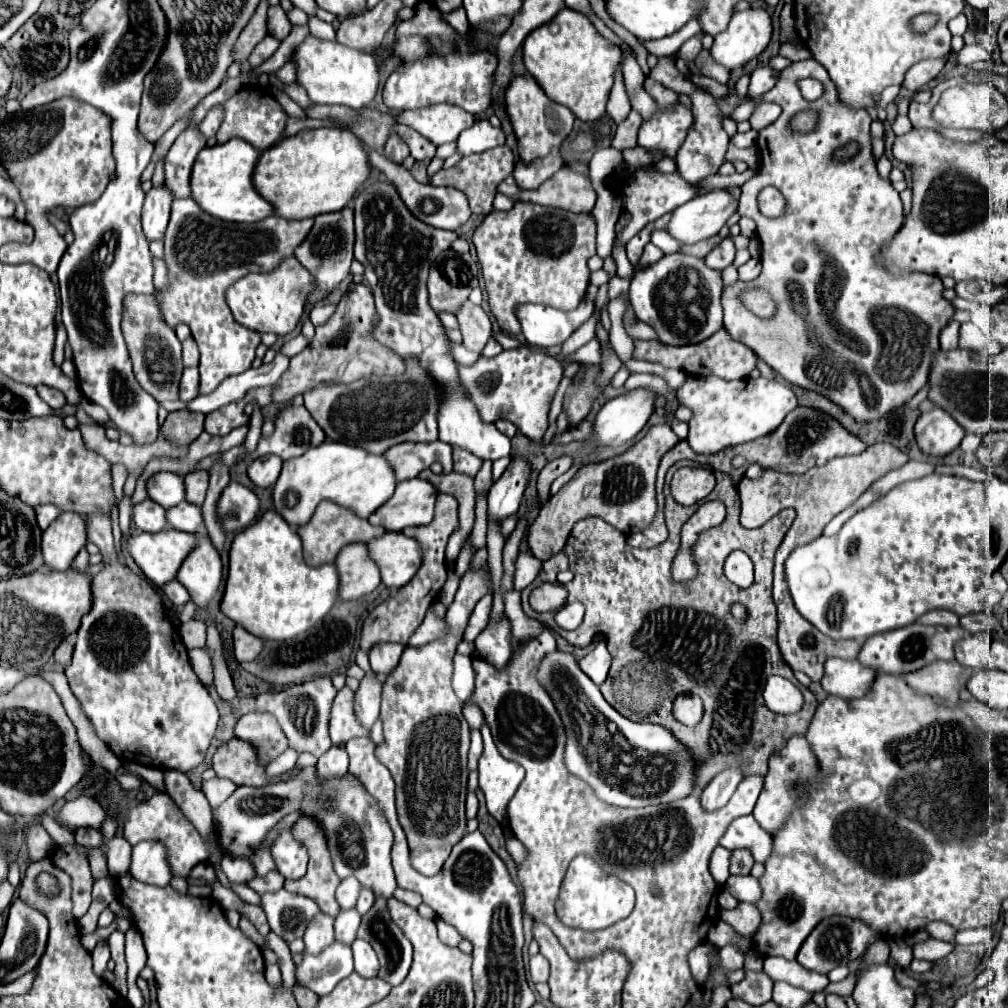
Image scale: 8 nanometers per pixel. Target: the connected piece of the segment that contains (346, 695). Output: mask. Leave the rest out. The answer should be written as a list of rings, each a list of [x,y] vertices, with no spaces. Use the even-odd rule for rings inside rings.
[[[343,686],[333,700],[331,718],[329,718],[329,736],[335,742],[347,742],[353,736],[367,736],[367,730],[361,726],[353,712],[353,692]]]

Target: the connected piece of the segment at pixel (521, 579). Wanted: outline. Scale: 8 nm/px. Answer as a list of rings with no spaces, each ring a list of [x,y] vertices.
[[[519,552],[517,560],[515,560],[515,574],[513,574],[513,588],[517,592],[521,592],[523,588],[527,588],[537,574],[541,572],[543,562],[535,560],[535,556],[531,552]]]

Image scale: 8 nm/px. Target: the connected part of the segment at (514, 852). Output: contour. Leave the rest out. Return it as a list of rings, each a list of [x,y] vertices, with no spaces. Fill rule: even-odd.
[[[507,836],[507,852],[511,854],[511,858],[515,860],[515,864],[523,864],[527,858],[527,848],[515,838],[515,836]]]

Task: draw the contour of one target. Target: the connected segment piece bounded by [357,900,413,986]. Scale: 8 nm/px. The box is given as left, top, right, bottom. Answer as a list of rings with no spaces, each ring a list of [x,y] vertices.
[[[375,900],[373,908],[361,918],[357,938],[369,940],[369,944],[377,952],[381,964],[377,976],[381,980],[391,986],[397,986],[405,980],[411,966],[413,948],[403,932],[399,932],[391,916],[387,916],[385,900]]]

